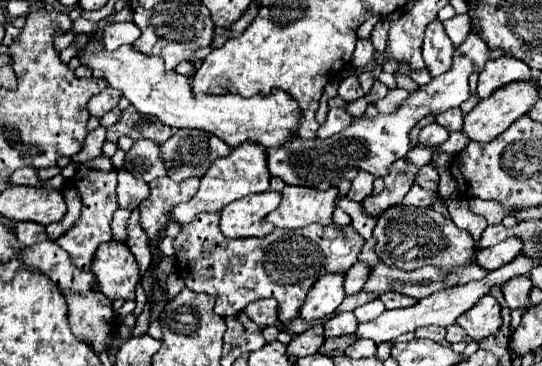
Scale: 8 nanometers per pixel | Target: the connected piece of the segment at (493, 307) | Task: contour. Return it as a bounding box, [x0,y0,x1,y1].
[458,296,502,342]

